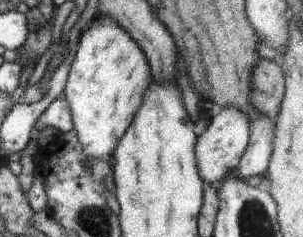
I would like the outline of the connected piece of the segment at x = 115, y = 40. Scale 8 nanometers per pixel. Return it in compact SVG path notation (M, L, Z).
M97 17L80 38L67 78L65 98L83 154L87 158L107 158L116 152L119 138L135 120L149 88L151 70L140 46L111 18Z

